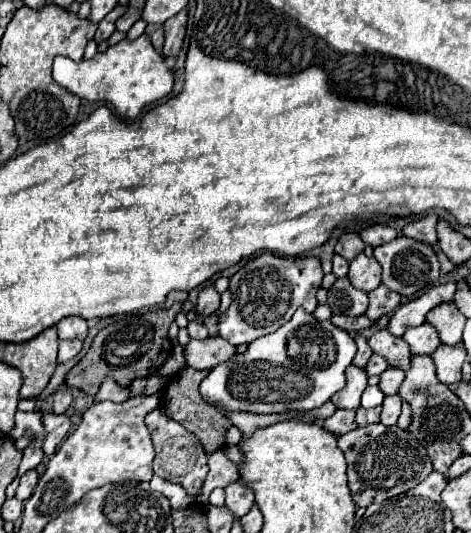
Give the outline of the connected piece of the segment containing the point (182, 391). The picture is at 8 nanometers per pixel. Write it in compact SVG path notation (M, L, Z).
M185 367L181 369L167 385L165 393L163 393L163 401L161 401L161 411L167 413L167 417L175 419L177 423L181 423L187 431L195 433L199 437L199 441L205 445L203 449L207 453L213 453L217 449L221 449L225 445L225 429L231 425L231 421L227 421L227 417L223 417L215 407L209 407L203 397L199 395L199 383L207 377L207 371L197 371L193 367Z

